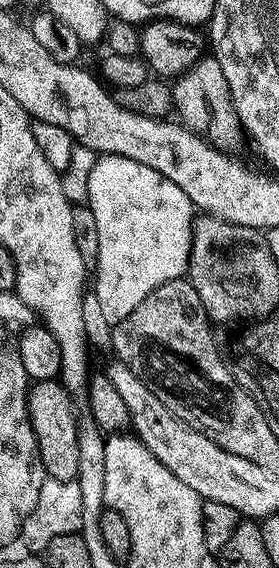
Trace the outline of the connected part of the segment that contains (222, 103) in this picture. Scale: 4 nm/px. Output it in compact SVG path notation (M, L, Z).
M201 56L193 62L185 74L171 83L172 100L179 121L195 134L206 135L217 148L232 148L242 139L240 118L236 115L236 105L232 103L232 93L222 74L222 64L214 56Z

